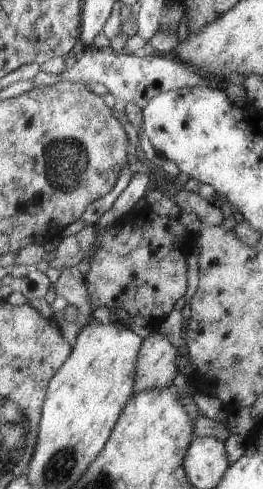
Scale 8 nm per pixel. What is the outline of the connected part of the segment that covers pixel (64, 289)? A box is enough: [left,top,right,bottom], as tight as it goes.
[53,267,94,326]

